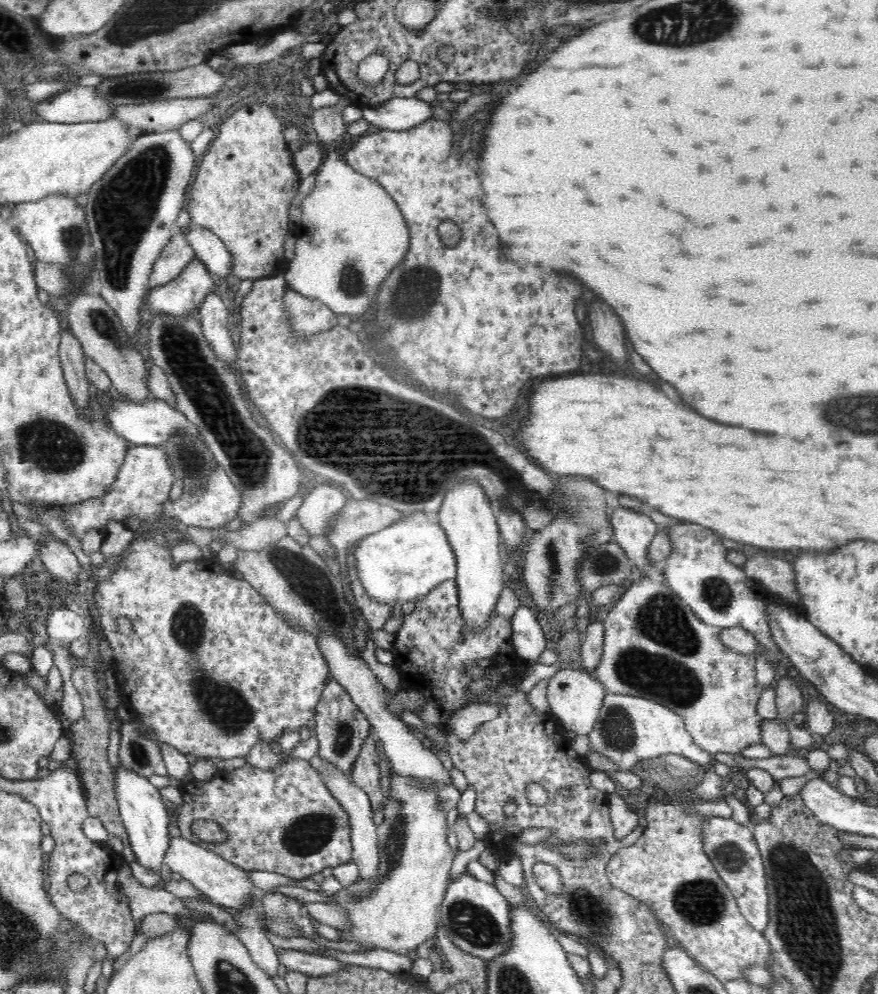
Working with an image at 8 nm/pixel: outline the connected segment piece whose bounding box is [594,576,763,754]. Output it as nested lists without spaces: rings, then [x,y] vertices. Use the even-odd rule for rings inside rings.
[[[633,577],[633,583],[614,604],[612,609],[603,620],[605,628],[605,637],[603,640],[603,653],[600,664],[594,669],[597,682],[600,682],[607,693],[622,693],[630,696],[644,697],[646,700],[656,701],[658,704],[664,705],[666,708],[671,708],[676,714],[679,714],[684,721],[686,730],[694,739],[694,742],[706,752],[716,754],[717,752],[728,752],[728,754],[740,753],[740,750],[752,746],[752,744],[760,744],[763,742],[763,719],[756,713],[756,706],[760,700],[760,687],[756,682],[755,653],[741,653],[732,651],[732,649],[724,645],[720,640],[720,632],[723,628],[711,625],[696,616],[690,606],[684,602],[674,592],[665,581],[655,579],[653,577]]]

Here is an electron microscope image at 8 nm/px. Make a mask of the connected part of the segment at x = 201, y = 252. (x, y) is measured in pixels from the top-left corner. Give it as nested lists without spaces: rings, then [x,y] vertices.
[[[192,224],[182,232],[195,253],[195,258],[204,261],[210,272],[227,277],[232,274],[232,253],[212,231]]]

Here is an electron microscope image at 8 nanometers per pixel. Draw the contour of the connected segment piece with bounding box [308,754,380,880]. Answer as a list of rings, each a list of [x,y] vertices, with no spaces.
[[[318,754],[314,755],[308,762],[320,773],[324,782],[326,782],[329,792],[340,802],[345,812],[349,815],[349,818],[351,818],[351,840],[353,842],[353,860],[351,862],[358,867],[358,871],[360,871],[359,878],[366,880],[373,879],[378,872],[380,852],[378,849],[378,835],[376,832],[377,826],[373,822],[374,813],[369,797],[364,790],[361,790],[358,785],[352,782],[348,775],[344,775],[334,763],[322,759]]]

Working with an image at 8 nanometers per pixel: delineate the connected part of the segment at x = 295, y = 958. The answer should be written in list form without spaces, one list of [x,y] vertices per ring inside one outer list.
[[[276,949],[278,960],[281,965],[286,966],[289,970],[294,972],[302,972],[309,978],[319,977],[327,975],[328,973],[338,972],[344,967],[350,966],[350,964],[344,964],[338,960],[332,960],[329,955],[321,955],[310,953],[296,949]]]

